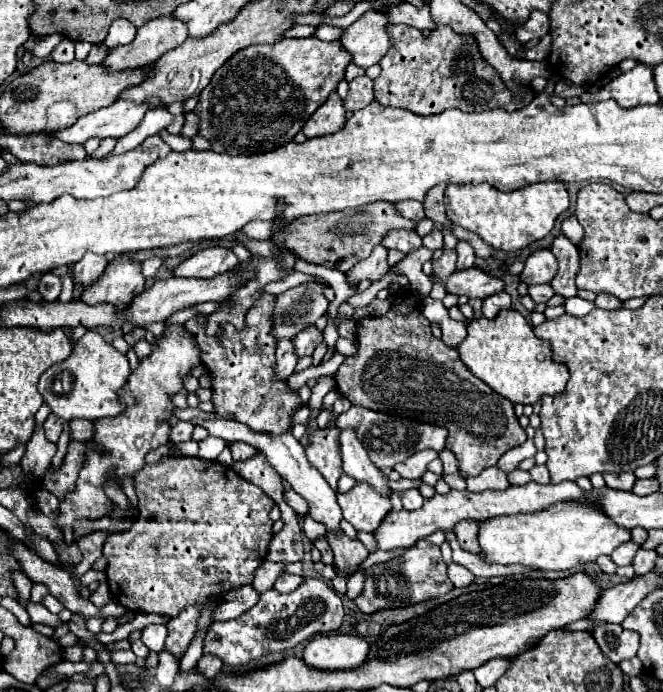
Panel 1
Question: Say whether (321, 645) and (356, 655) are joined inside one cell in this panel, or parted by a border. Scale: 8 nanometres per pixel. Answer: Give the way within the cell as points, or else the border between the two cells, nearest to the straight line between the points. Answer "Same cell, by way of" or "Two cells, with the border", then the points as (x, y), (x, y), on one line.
Same cell, by way of (356, 654)

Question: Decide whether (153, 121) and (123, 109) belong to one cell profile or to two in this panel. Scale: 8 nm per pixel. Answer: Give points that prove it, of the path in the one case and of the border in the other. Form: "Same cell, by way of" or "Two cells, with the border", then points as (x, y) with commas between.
Two cells, with the border (118, 139), (126, 137), (139, 127), (148, 110), (162, 106)

